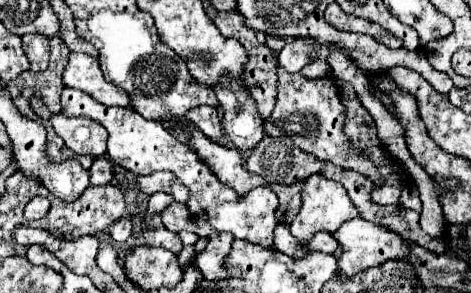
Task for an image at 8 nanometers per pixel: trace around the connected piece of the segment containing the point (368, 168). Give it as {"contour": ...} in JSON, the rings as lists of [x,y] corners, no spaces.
{"contour":[[[277,64],[277,104],[275,110],[265,122],[265,130],[271,136],[289,136],[301,150],[307,154],[317,156],[323,162],[331,162],[345,170],[355,170],[373,180],[375,186],[383,186],[385,180],[381,178],[377,164],[373,164],[363,150],[355,148],[351,140],[343,134],[345,124],[345,106],[339,100],[337,82],[333,78],[305,78],[303,74],[295,72],[289,74],[283,66]]]}

